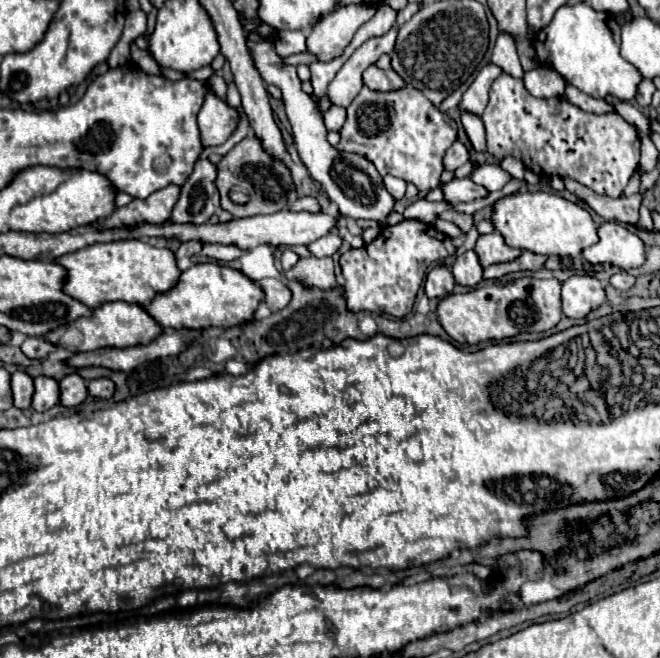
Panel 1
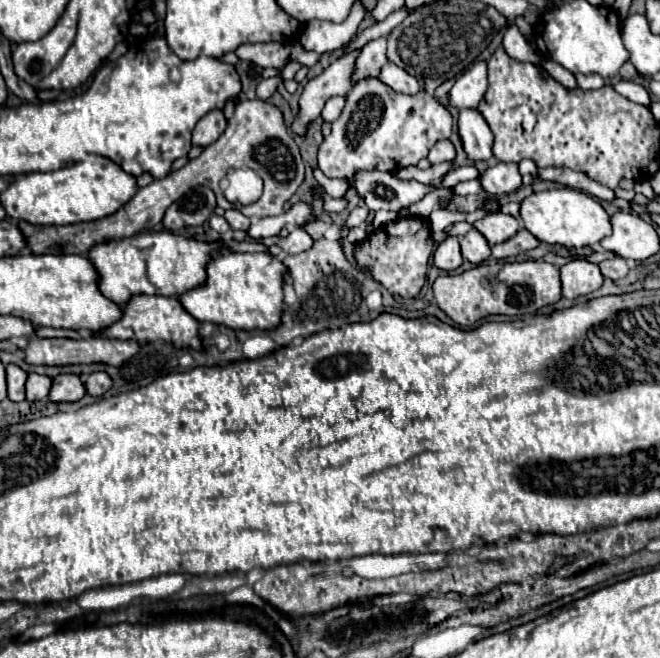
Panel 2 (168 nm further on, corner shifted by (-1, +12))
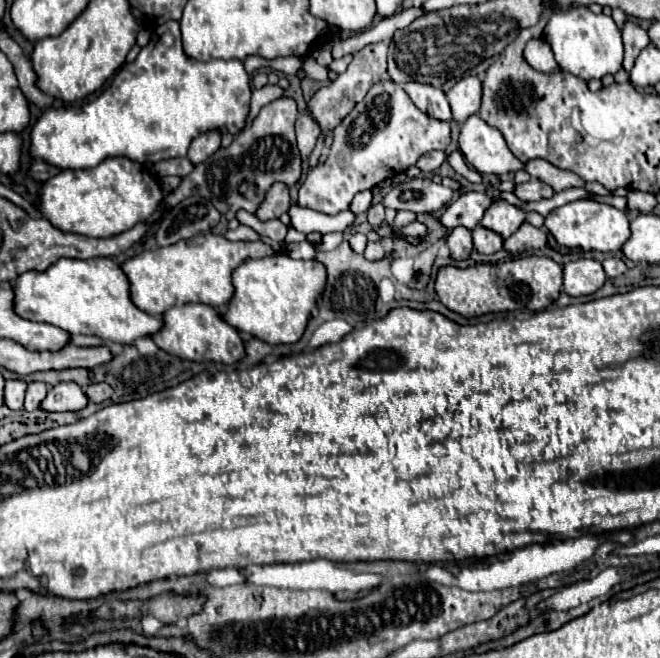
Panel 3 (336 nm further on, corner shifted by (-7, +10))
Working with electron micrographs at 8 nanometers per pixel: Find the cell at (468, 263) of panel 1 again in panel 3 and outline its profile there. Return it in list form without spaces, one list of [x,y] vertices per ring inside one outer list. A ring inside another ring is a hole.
[[[479,224],[473,228],[473,244],[479,254],[495,254],[503,248],[503,238],[497,232]]]

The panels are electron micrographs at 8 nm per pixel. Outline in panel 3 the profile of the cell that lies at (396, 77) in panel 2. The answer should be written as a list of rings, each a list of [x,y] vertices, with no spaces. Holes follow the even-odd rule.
[[[407,82],[407,84],[403,84],[403,88],[421,112],[425,112],[427,116],[431,116],[435,120],[451,122],[449,102],[441,88],[433,88],[433,86],[419,84],[419,82]]]

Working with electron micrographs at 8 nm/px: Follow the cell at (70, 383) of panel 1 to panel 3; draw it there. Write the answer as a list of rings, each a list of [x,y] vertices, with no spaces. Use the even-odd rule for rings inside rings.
[[[61,382],[53,386],[45,400],[41,402],[41,408],[45,412],[77,412],[87,406],[87,396],[75,382]]]

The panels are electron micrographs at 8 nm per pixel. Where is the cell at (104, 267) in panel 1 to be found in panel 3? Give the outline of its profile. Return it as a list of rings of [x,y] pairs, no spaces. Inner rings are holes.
[[[201,234],[201,236],[195,236],[191,240],[177,242],[175,246],[165,246],[165,248],[157,248],[157,250],[143,250],[141,254],[133,256],[131,260],[127,260],[123,264],[123,272],[127,274],[127,278],[131,282],[131,298],[133,298],[135,306],[139,306],[143,312],[147,312],[151,316],[161,318],[171,306],[181,306],[181,304],[189,304],[189,302],[201,302],[201,304],[209,304],[213,308],[225,308],[225,304],[229,304],[231,296],[235,294],[235,288],[231,282],[233,270],[239,264],[243,264],[245,260],[265,258],[265,256],[273,256],[273,254],[277,254],[277,252],[261,240],[231,242],[231,240],[217,236],[217,234]]]

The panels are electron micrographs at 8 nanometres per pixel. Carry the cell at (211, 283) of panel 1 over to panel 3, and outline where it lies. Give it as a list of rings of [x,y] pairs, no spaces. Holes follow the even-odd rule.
[[[283,252],[271,258],[247,260],[233,272],[235,296],[227,304],[223,318],[237,330],[253,334],[255,338],[267,344],[293,344],[303,336],[307,322],[311,318],[311,310],[315,308],[317,298],[323,294],[325,284],[327,284],[327,268],[319,260],[293,260],[289,258],[289,254],[283,254]]]

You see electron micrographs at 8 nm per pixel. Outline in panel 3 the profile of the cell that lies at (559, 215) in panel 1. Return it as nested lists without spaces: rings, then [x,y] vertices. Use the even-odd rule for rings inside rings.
[[[575,200],[557,208],[545,218],[545,226],[559,244],[569,248],[597,250],[597,252],[619,252],[631,236],[629,218],[623,210],[617,210],[609,204],[591,202],[591,200]]]

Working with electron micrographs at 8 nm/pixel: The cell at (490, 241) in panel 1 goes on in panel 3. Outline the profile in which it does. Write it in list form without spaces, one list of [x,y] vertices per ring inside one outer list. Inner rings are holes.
[[[499,198],[499,200],[493,200],[491,206],[487,208],[487,212],[481,220],[481,226],[495,230],[503,238],[509,238],[525,222],[525,218],[527,218],[525,210]]]

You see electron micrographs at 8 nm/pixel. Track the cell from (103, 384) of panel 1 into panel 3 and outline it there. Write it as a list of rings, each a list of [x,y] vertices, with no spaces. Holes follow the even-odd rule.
[[[91,384],[91,386],[87,386],[85,394],[87,394],[87,398],[89,398],[91,402],[99,404],[99,402],[103,402],[103,400],[109,400],[109,398],[111,398],[113,388],[111,388],[109,384]]]

